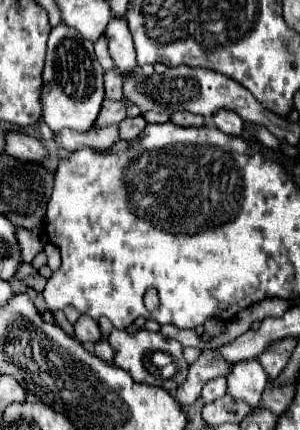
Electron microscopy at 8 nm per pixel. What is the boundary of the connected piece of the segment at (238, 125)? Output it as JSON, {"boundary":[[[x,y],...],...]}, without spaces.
{"boundary":[[[218,111],[212,117],[212,121],[220,131],[224,131],[228,135],[236,135],[236,137],[244,135],[244,121],[240,119],[240,115],[236,115],[232,111]]]}

